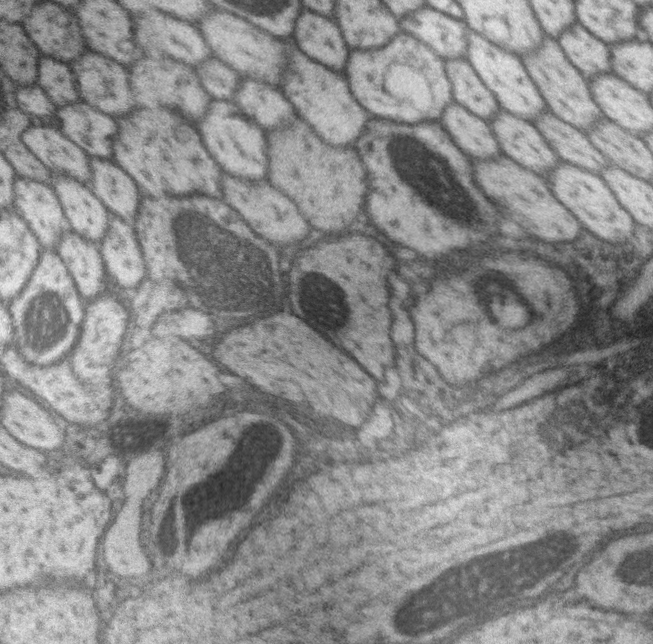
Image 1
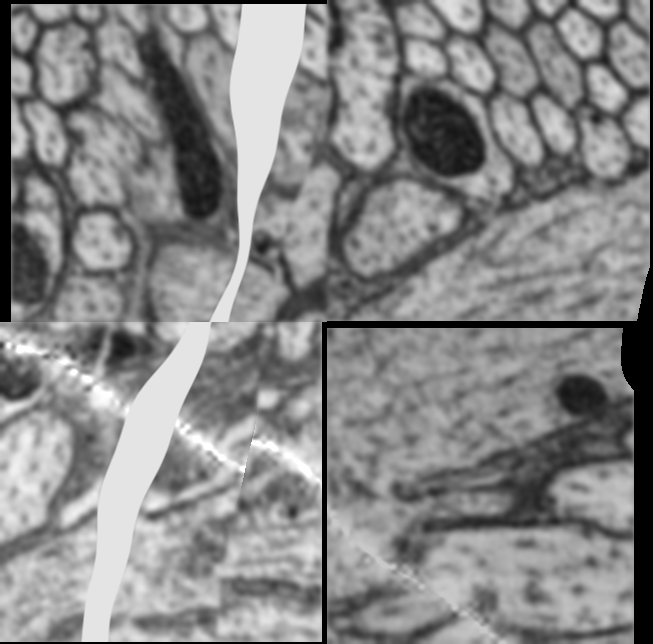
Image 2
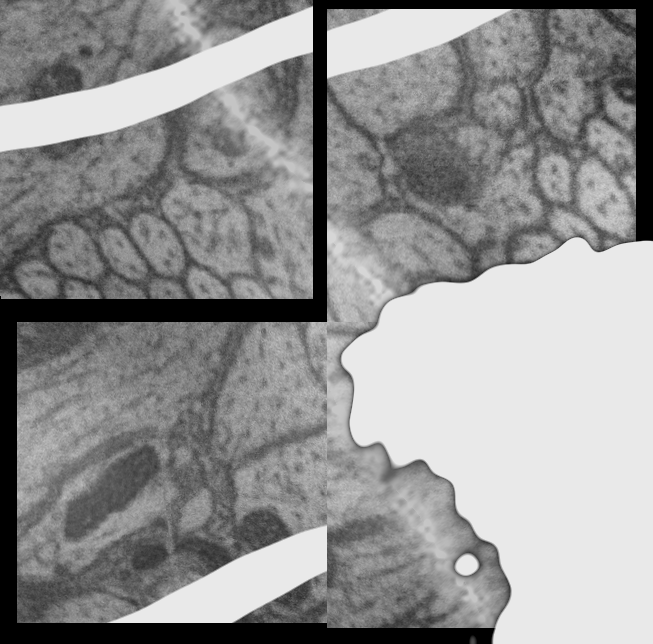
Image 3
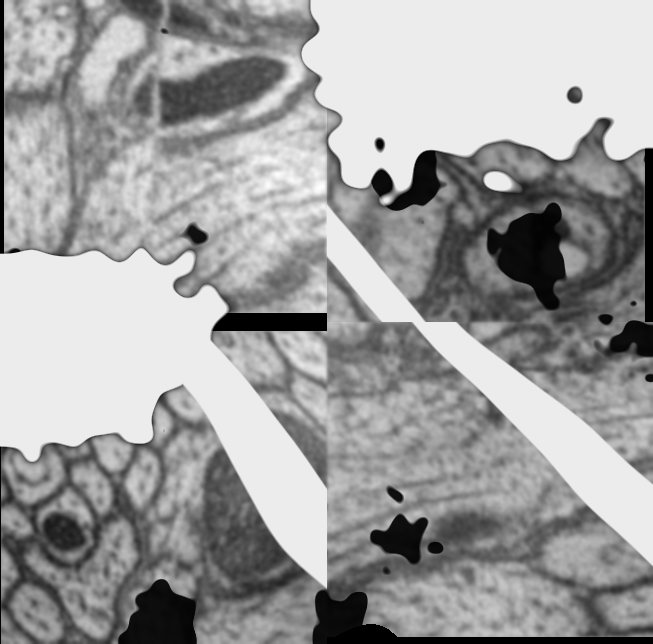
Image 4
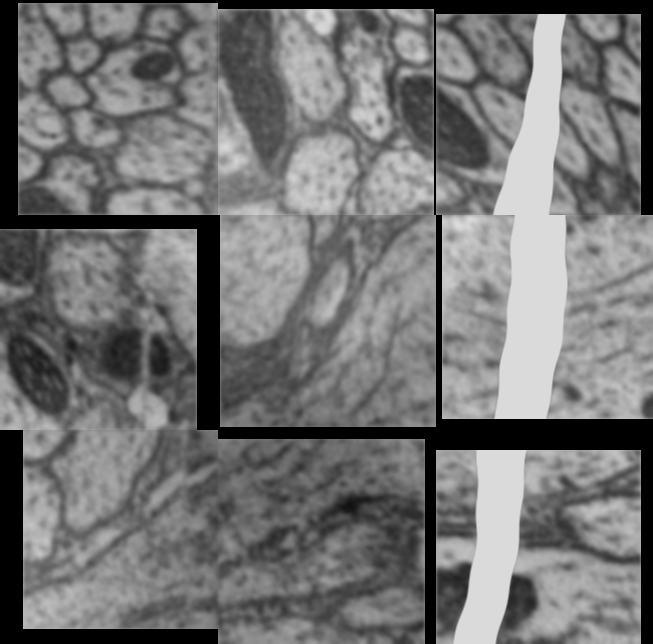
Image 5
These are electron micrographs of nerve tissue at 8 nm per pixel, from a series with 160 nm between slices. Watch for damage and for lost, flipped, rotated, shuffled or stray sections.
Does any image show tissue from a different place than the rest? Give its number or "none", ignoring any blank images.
none

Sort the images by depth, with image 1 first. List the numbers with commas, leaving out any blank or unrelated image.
1, 4, 3, 2, 5

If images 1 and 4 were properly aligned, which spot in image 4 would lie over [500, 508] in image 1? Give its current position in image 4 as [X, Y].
[488, 449]

